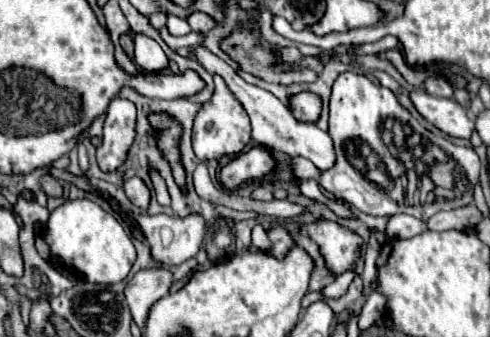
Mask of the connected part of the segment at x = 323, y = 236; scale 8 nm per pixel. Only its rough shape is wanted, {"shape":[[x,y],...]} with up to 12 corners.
{"shape":[[334,221],[302,227],[334,273],[354,269],[362,239]]}

